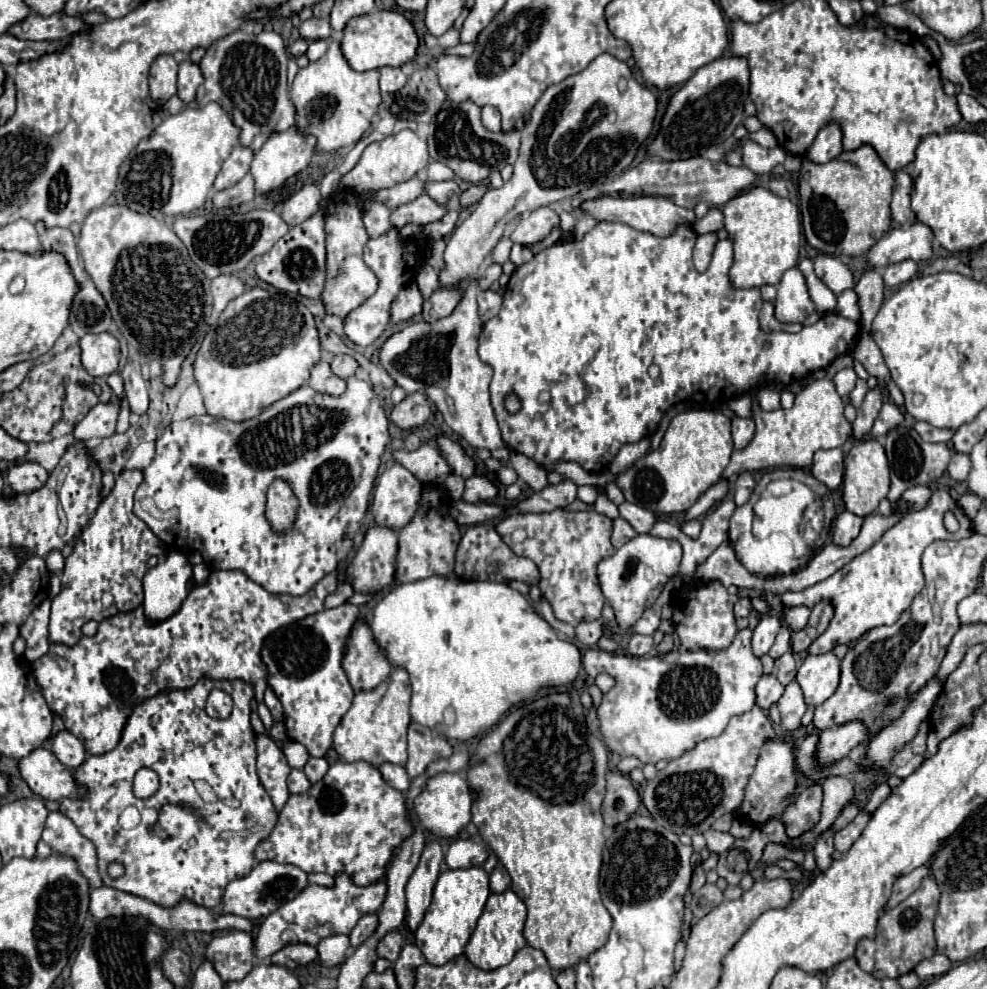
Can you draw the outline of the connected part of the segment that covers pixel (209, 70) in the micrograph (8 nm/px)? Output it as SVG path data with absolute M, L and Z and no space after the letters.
M243 29L219 39L211 45L201 59L199 67L203 69L203 85L197 89L197 103L205 105L209 101L217 101L227 107L235 125L241 129L241 143L253 151L259 151L263 143L269 139L273 131L283 131L295 125L293 105L287 93L287 53L283 39L275 31L261 31L261 33L247 33Z

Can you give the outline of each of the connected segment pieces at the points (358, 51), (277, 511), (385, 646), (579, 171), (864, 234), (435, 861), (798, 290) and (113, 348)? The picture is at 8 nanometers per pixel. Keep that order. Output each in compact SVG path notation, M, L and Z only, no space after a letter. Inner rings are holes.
M377 11L369 15L359 15L347 21L343 29L343 39L341 39L341 51L351 69L369 71L369 69L379 69L385 65L401 67L403 63L415 57L417 43L419 39L413 31L413 25L401 13Z
M275 479L267 491L267 521L275 533L285 533L297 519L299 499L287 481Z
M427 577L427 579L421 579L421 581L413 581L413 583L403 583L399 587L391 589L377 603L375 613L373 613L373 621L371 621L371 631L373 631L375 643L379 645L379 649L383 649L389 663L393 667L399 667L399 669L409 673L411 687L413 687L413 697L411 697L411 717L413 717L413 721L419 723L419 725L427 725L429 729L435 729L437 733L441 733L441 735L445 735L449 739L467 741L467 739L491 729L511 705L533 697L539 687L571 683L577 677L579 669L581 669L579 649L571 641L561 641L557 637L557 633L551 629L551 625L535 613L535 609L531 607L531 601L527 601L519 591L511 589L507 583L491 583L491 581L473 583L473 581L459 581L459 579L447 579L447 577ZM447 709L453 711L451 721L447 721L447 717L445 717Z
M607 53L593 59L587 69L563 79L561 83L551 85L547 93L543 93L539 103L533 107L531 119L521 131L521 149L519 149L519 159L513 165L515 171L511 181L507 181L501 189L489 189L485 197L479 201L479 205L471 211L471 215L461 225L457 225L457 229L451 233L445 249L445 269L439 273L441 285L457 285L477 275L479 265L499 243L507 225L511 225L521 215L531 213L533 209L551 205L553 201L569 199L579 191L593 187L595 183L605 183L615 179L623 169L631 165L633 157L637 155L637 149L643 145L643 141L651 133L655 115L657 115L655 95L633 79L627 63ZM621 77L627 83L623 93L619 87Z
M871 145L845 151L837 159L823 165L803 159L798 190L807 243L821 253L835 257L863 255L891 227L889 203L893 191L893 173L883 165Z
M437 841L427 843L421 861L411 875L405 895L407 895L407 925L411 931L417 931L421 925L425 911L431 905L433 899L433 887L437 883L437 877L441 873L441 861L443 861L443 851Z
M791 267L783 273L777 285L775 317L781 323L801 323L811 313L815 313L815 305L809 297L805 277L799 267Z
M111 333L85 335L79 341L81 361L89 375L107 377L119 367L119 341Z

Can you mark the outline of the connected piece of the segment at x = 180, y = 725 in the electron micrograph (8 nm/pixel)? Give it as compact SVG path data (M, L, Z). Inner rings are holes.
M201 679L191 689L159 693L147 699L143 705L135 707L123 729L123 737L113 751L95 757L91 755L77 769L75 781L81 783L87 793L77 799L63 799L59 811L73 819L81 835L91 839L97 847L103 885L139 895L157 903L159 907L175 907L185 899L205 909L215 909L221 903L225 885L251 873L255 865L255 847L271 835L279 819L279 811L273 807L271 797L263 789L255 771L257 745L253 727L249 723L251 697L251 685L247 685L245 681L225 679ZM215 687L231 693L233 697L233 713L227 719L211 719L205 713L207 695ZM141 767L151 767L161 779L157 793L147 799L137 799L131 791L133 775ZM197 779L205 779L215 789L219 799L239 799L239 806L205 803L195 791L193 783ZM163 803L183 803L185 807L195 809L195 813L199 813L219 833L227 831L229 837L217 837L213 839L213 845L191 847L187 859L175 859L175 855L171 857L165 853L147 853L147 843L141 843L141 839L147 839L151 831L151 821ZM129 805L135 805L141 811L143 821L131 831L121 831L117 819L121 811ZM249 817L251 829L247 829ZM111 861L119 861L125 865L123 877L111 879L107 875L107 865Z

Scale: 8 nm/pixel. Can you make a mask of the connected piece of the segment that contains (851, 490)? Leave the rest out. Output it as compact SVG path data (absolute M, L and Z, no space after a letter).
M861 439L855 441L849 453L845 455L845 477L843 477L843 499L845 507L855 515L869 515L877 509L879 501L889 491L889 463L885 457L885 449L877 439Z

